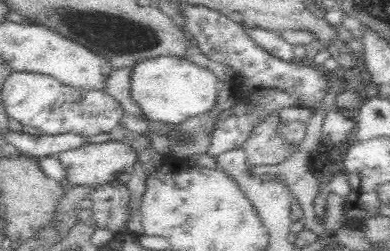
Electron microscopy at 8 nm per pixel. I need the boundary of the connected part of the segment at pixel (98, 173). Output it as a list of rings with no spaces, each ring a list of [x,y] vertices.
[[[106,140],[102,143],[82,143],[76,148],[63,150],[56,154],[61,165],[66,169],[66,181],[71,185],[88,186],[94,188],[95,185],[117,179],[125,170],[131,171],[133,164],[137,161],[137,152],[130,144]]]

